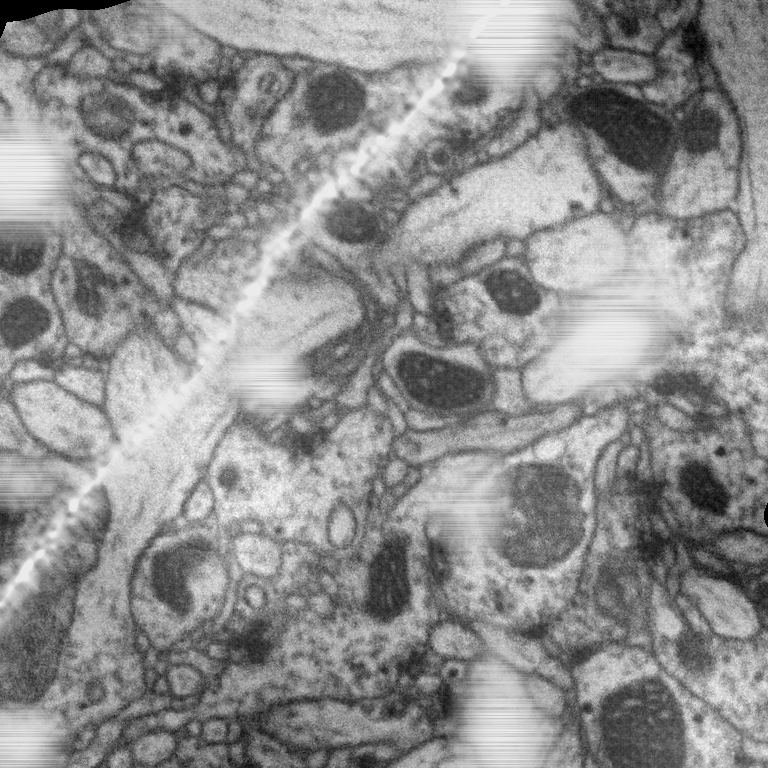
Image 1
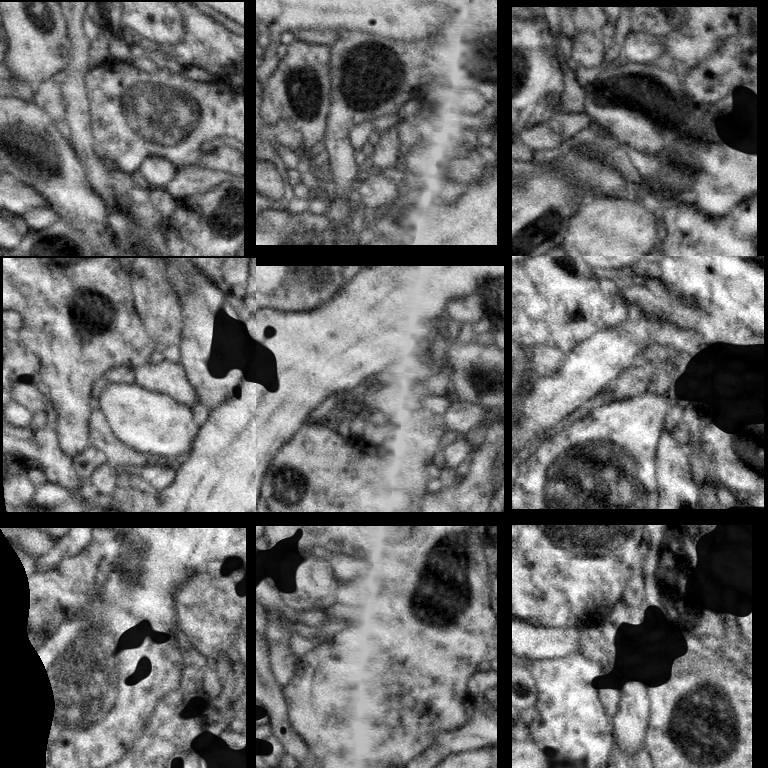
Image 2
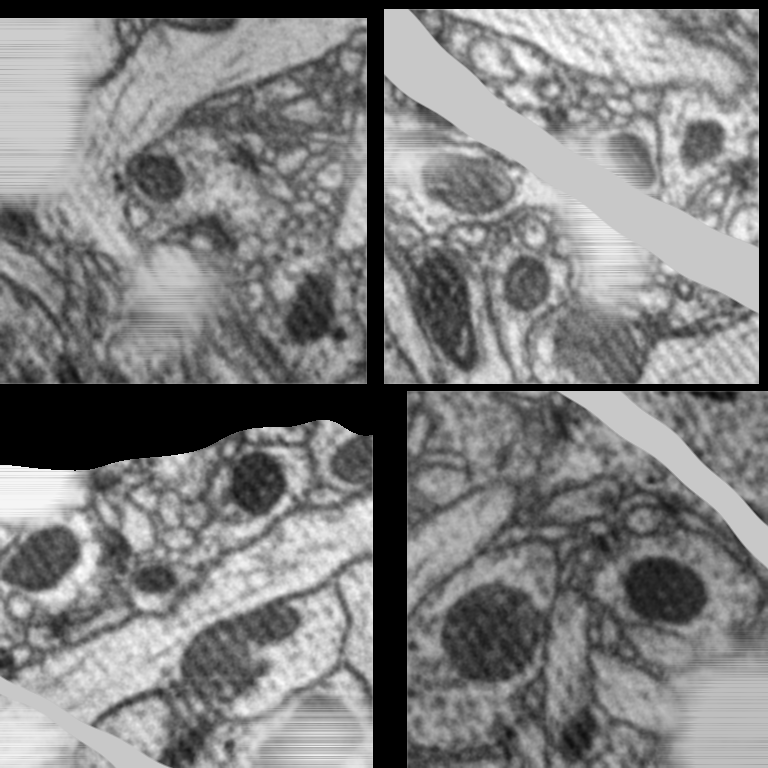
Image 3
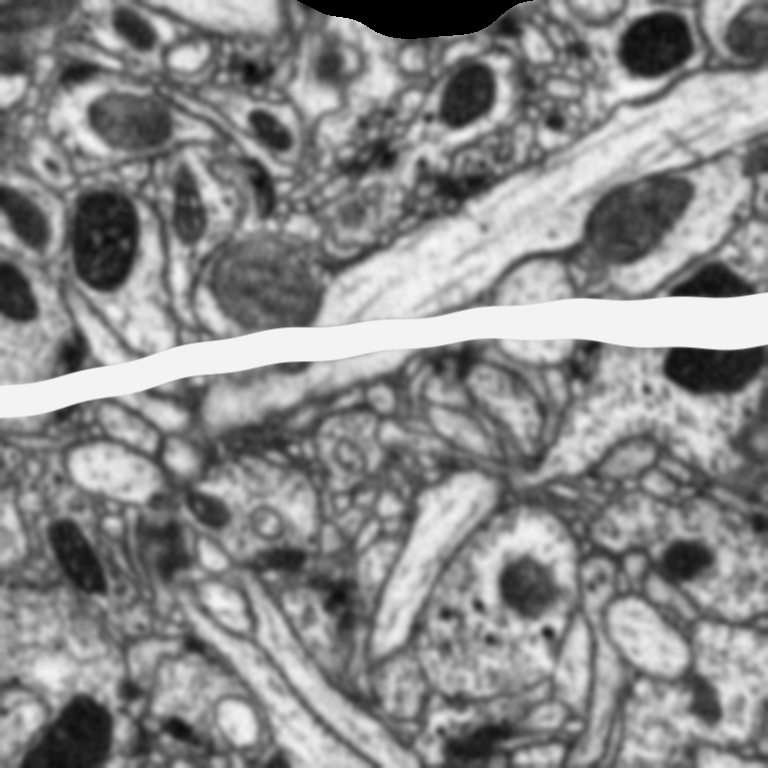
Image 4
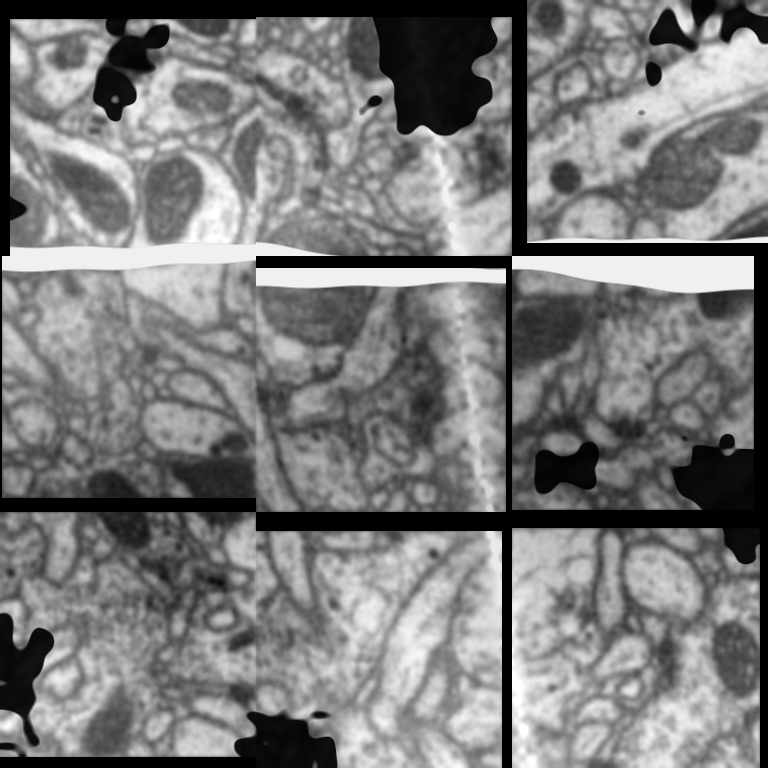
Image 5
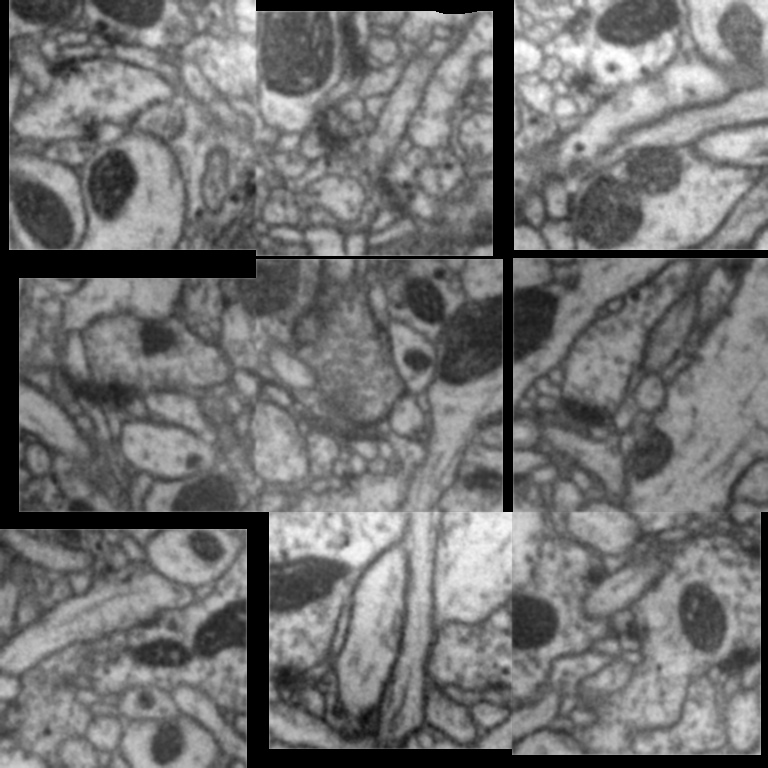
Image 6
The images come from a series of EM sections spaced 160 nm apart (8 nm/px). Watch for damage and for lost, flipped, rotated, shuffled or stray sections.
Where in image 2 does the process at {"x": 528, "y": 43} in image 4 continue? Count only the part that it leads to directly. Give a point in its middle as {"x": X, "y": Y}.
{"x": 587, "y": 51}

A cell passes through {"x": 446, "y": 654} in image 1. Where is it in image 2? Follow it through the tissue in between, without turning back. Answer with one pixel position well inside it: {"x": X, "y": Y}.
{"x": 522, "y": 640}

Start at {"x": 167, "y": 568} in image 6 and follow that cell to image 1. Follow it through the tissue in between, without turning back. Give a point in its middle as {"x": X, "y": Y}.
{"x": 258, "y": 555}

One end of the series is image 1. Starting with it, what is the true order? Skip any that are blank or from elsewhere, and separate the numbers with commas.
1, 2, 3, 4, 5, 6

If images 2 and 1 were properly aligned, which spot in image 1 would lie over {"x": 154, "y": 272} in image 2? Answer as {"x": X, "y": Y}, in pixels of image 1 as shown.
{"x": 83, "y": 274}

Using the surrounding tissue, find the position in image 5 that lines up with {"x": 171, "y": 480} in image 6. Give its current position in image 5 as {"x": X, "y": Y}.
{"x": 203, "y": 458}

